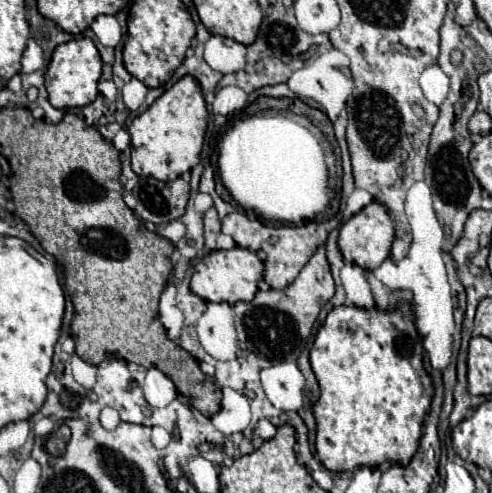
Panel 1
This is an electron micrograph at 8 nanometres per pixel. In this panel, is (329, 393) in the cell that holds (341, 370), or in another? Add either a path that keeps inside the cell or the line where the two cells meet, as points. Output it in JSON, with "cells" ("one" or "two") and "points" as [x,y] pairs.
{"cells":"one","points":[[335,383]]}

